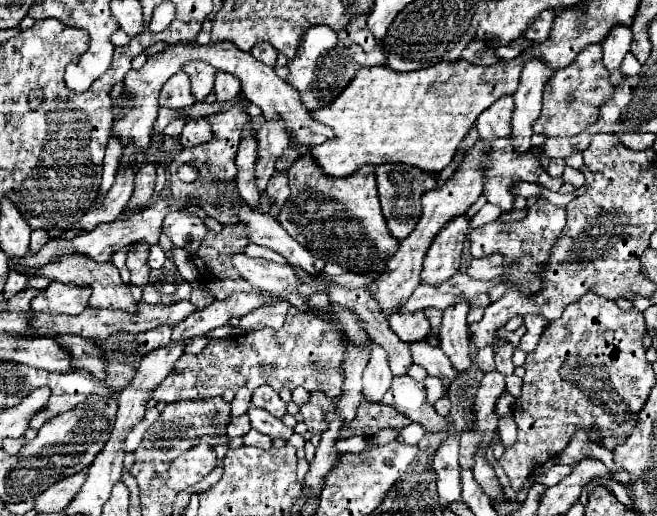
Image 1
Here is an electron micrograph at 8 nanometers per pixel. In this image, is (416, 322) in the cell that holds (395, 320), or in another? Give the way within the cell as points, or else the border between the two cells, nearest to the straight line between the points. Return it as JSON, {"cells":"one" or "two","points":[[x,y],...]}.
{"cells":"one","points":[[405,327]]}

